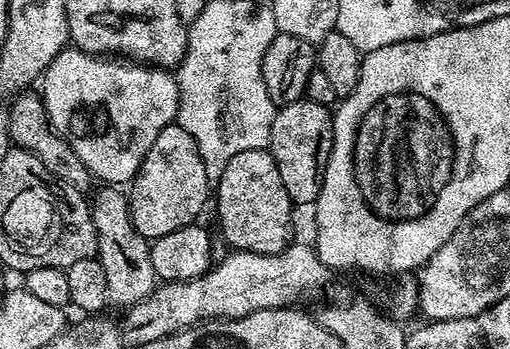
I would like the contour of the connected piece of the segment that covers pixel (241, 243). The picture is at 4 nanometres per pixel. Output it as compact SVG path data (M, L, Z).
M267 148L241 150L241 154L233 154L233 158L229 158L213 188L213 208L214 204L219 215L219 228L232 244L232 249L253 254L277 254L292 243L293 205L285 185L281 183L277 162L273 162Z

